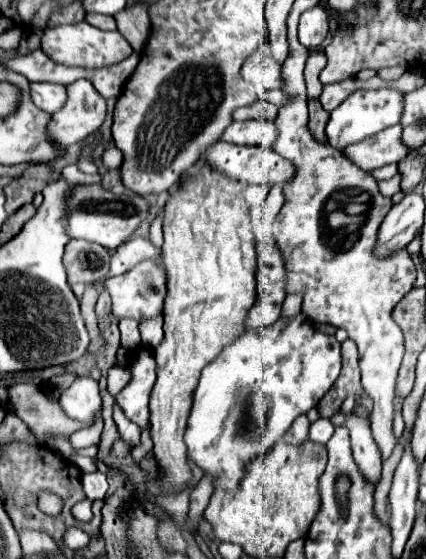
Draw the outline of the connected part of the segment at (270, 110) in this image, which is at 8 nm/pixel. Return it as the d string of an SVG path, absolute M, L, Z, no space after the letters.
M266 99L256 101L254 105L248 107L240 107L234 111L234 119L236 121L248 121L248 119L266 119L266 121L274 121L278 115L278 107Z

